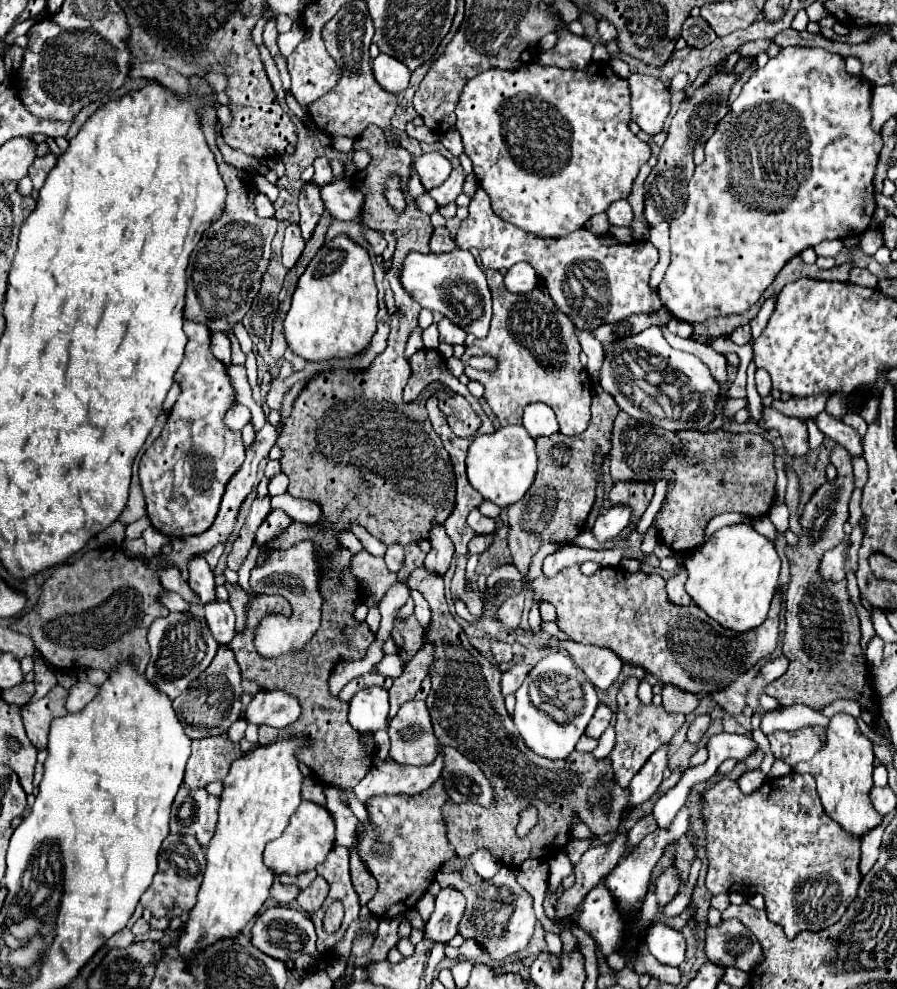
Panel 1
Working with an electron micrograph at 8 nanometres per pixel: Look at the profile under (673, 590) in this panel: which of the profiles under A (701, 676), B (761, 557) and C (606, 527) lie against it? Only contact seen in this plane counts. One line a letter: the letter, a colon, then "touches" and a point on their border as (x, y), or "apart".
A: touches (670, 600)
B: touches (685, 587)
C: apart

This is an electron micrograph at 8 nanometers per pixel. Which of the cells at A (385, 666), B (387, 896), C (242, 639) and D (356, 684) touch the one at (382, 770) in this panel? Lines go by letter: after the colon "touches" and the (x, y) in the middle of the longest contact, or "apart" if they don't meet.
A: apart
B: touches (402, 792)
C: touches (367, 772)
D: apart

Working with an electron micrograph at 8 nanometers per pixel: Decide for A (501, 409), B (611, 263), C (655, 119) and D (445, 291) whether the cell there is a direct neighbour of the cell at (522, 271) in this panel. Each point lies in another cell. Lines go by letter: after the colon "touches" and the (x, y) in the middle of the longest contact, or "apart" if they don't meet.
A: touches (514, 292)
B: touches (531, 266)
C: apart
D: apart

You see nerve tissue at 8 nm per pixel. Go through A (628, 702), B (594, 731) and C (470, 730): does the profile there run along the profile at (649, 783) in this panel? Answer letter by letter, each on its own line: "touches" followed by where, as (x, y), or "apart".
A: touches (646, 762)
B: apart
C: touches (630, 795)

